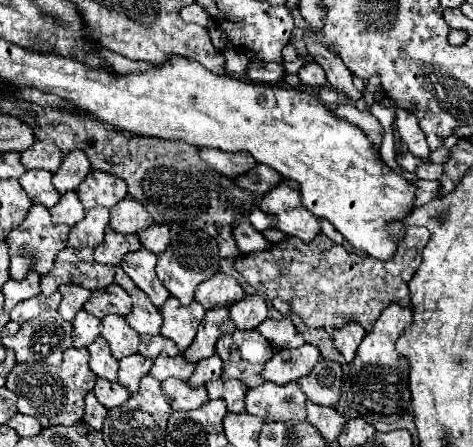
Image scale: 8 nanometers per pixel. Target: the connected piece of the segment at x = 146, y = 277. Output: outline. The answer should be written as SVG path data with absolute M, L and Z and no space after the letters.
M139 249L135 253L125 255L125 259L121 261L121 269L125 273L129 273L129 277L135 281L135 285L149 295L149 299L153 301L155 307L161 307L167 301L169 291L157 279L155 263L157 263L157 255L153 255L151 251Z

